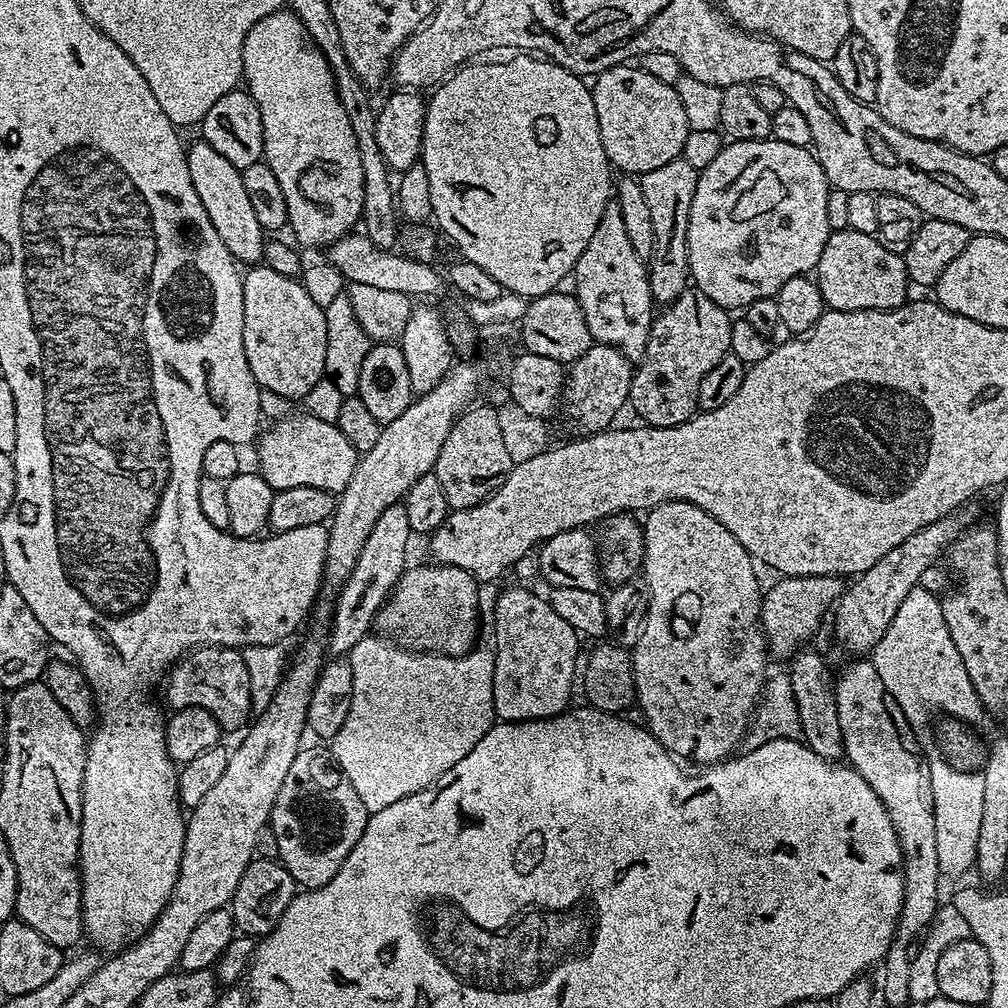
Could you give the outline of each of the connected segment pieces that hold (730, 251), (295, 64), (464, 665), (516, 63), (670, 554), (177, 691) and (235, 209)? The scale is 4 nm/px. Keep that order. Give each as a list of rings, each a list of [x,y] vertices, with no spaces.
[[[771,138],[767,140],[737,140],[725,143],[724,149],[706,166],[696,178],[694,190],[694,202],[690,202],[690,218],[686,230],[686,242],[688,243],[688,271],[691,283],[695,291],[706,294],[710,302],[729,310],[743,310],[750,306],[750,302],[758,302],[762,298],[775,298],[778,290],[790,282],[790,278],[808,276],[815,273],[818,266],[818,258],[822,258],[822,250],[828,241],[830,231],[826,222],[826,198],[830,191],[830,185],[820,163],[808,148],[802,146],[789,146],[786,142],[778,142]]]
[[[291,10],[275,12],[254,25],[246,36],[242,58],[243,83],[248,83],[246,91],[262,114],[262,160],[270,166],[270,170],[274,170],[274,178],[278,178],[278,186],[282,186],[282,194],[286,194],[287,227],[292,228],[296,235],[297,245],[327,249],[349,235],[355,229],[352,227],[361,223],[363,214],[363,170],[358,142],[355,141],[354,130],[350,130],[350,118],[346,118],[328,59],[312,40],[304,23]]]
[[[369,634],[347,653],[354,674],[354,694],[350,698],[350,714],[342,722],[342,730],[330,742],[336,765],[350,778],[362,806],[368,813],[386,810],[394,802],[402,802],[418,790],[426,790],[450,766],[458,766],[492,725],[497,723],[494,706],[493,649],[477,646],[465,656],[444,656],[441,652],[417,652],[379,635]]]
[[[516,54],[513,60],[500,60],[497,64],[469,62],[456,69],[447,80],[443,81],[427,97],[424,110],[424,141],[420,147],[426,178],[430,178],[430,202],[435,223],[440,223],[439,231],[449,236],[456,243],[456,248],[463,259],[482,266],[499,282],[501,289],[519,296],[535,298],[548,292],[555,292],[564,279],[573,275],[586,242],[594,235],[594,230],[602,218],[602,210],[610,203],[614,192],[614,176],[602,146],[602,134],[598,130],[598,114],[594,110],[592,89],[576,77],[575,71],[563,68],[560,64],[536,54]]]
[[[668,500],[665,504],[660,504],[657,508],[647,509],[643,517],[642,527],[644,530],[644,562],[642,565],[642,577],[646,585],[648,598],[648,610],[644,614],[644,624],[637,639],[635,647],[631,649],[633,666],[633,678],[636,683],[635,703],[638,705],[646,727],[649,732],[662,742],[662,746],[673,756],[681,761],[693,760],[693,765],[707,766],[719,764],[721,760],[729,759],[737,751],[736,748],[745,739],[746,733],[753,723],[754,715],[752,711],[756,708],[756,703],[760,700],[760,695],[764,692],[764,679],[768,676],[768,660],[770,653],[768,640],[761,627],[761,599],[762,586],[756,577],[757,565],[752,559],[752,555],[706,510],[694,506],[685,500]]]
[[[201,646],[192,649],[172,665],[163,688],[169,709],[202,706],[202,710],[210,710],[210,714],[218,718],[225,733],[239,733],[249,723],[254,712],[250,702],[250,674],[246,670],[244,654],[234,648]]]
[[[203,138],[197,139],[197,144],[189,143],[186,151],[190,166],[190,182],[194,182],[194,191],[198,193],[198,199],[202,201],[202,207],[205,208],[210,222],[214,222],[214,230],[218,230],[218,238],[222,238],[222,246],[226,246],[226,250],[230,250],[230,254],[241,265],[259,265],[264,258],[266,233],[257,216],[254,215],[252,203],[246,195],[246,186],[242,186],[241,169],[235,168],[228,159],[222,158],[222,154],[218,154],[218,150],[214,150],[214,146],[207,144]]]

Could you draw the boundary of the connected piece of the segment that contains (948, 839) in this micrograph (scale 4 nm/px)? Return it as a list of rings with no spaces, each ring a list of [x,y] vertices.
[[[943,758],[930,763],[930,786],[934,786],[934,846],[938,850],[938,866],[945,877],[964,876],[973,871],[978,850],[978,833],[982,826],[984,777],[979,771],[954,768]]]

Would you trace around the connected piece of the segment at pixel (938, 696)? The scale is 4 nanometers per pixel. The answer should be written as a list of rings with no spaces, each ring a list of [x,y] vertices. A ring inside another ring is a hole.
[[[917,586],[906,594],[894,622],[882,634],[878,646],[874,646],[870,659],[882,686],[898,702],[912,727],[920,730],[931,718],[932,712],[944,712],[945,717],[963,720],[969,726],[976,726],[986,709],[966,674],[966,665],[962,662],[958,649],[954,647],[954,638],[946,630],[946,618],[942,618],[941,597],[935,592],[927,592]]]

